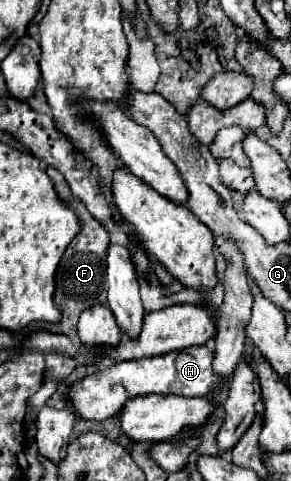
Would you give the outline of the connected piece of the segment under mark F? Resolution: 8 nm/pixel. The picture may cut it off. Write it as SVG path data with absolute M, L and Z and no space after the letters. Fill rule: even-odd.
M47 168L49 178L55 184L55 190L61 194L63 202L79 216L81 230L75 240L67 246L61 264L57 268L57 290L55 290L55 304L57 308L63 310L63 320L59 324L47 324L41 326L43 330L51 330L57 334L67 334L69 338L77 338L77 318L83 310L91 308L95 304L105 304L107 302L107 246L109 246L109 232L93 218L93 214L71 194L71 188L67 188L67 182L63 174L55 168Z

